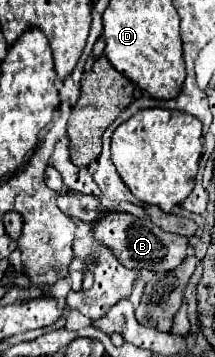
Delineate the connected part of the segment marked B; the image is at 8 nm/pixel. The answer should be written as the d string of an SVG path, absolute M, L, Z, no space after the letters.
M106 212L102 220L94 220L92 224L92 236L100 244L104 244L122 266L134 268L134 270L154 270L154 272L166 272L178 266L178 260L184 260L186 256L186 242L188 238L176 236L170 232L164 232L152 220L132 216L128 212Z

